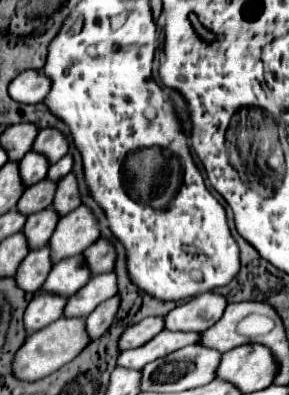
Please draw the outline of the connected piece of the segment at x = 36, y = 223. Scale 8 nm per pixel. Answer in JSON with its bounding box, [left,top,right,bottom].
[24,208,60,248]

